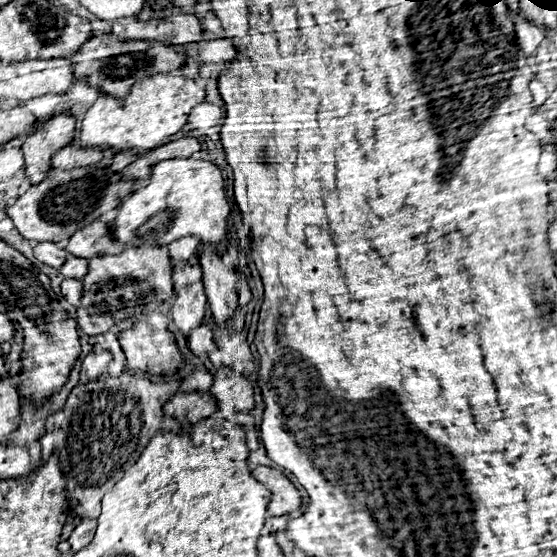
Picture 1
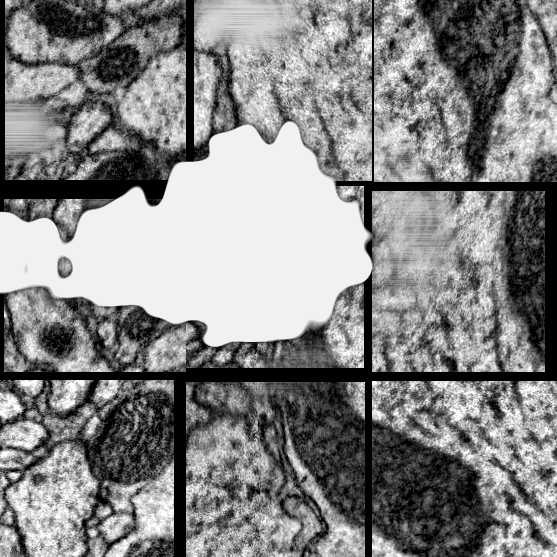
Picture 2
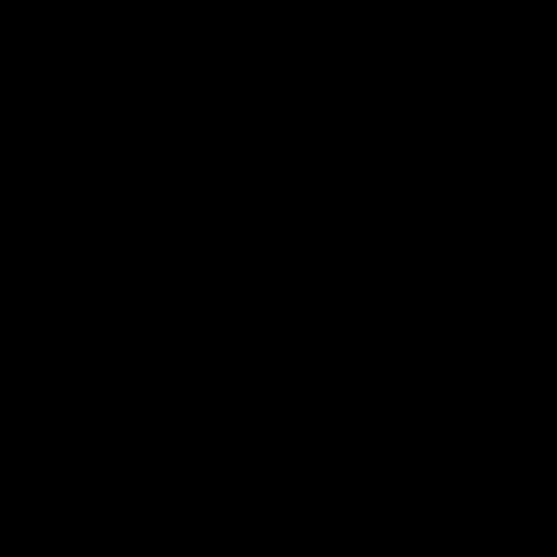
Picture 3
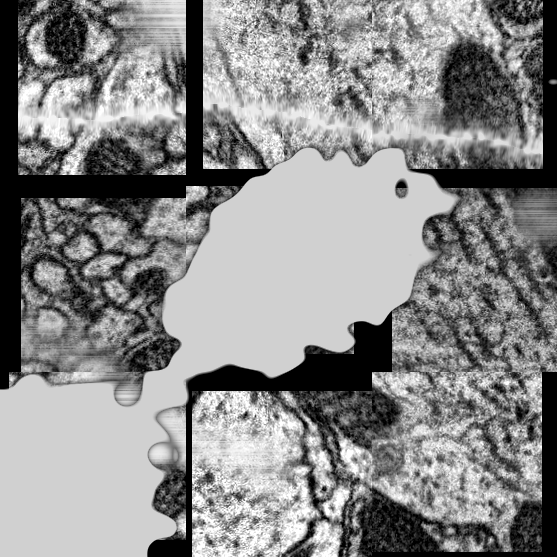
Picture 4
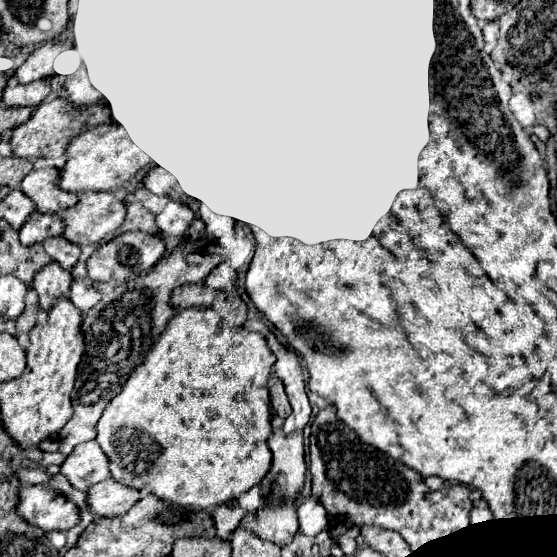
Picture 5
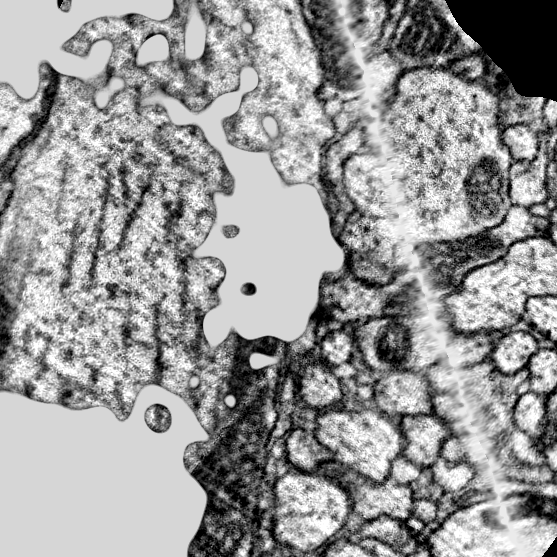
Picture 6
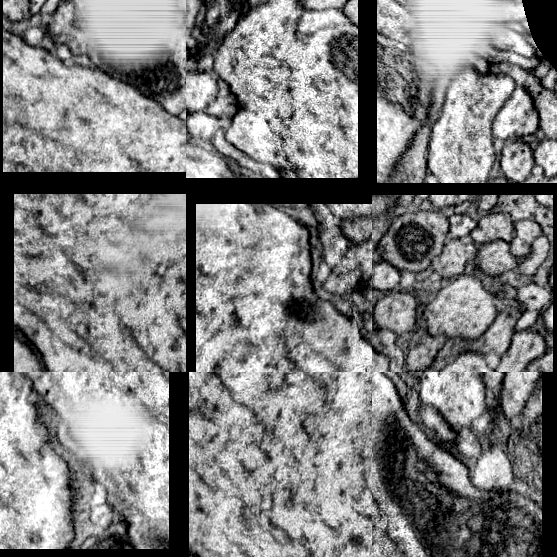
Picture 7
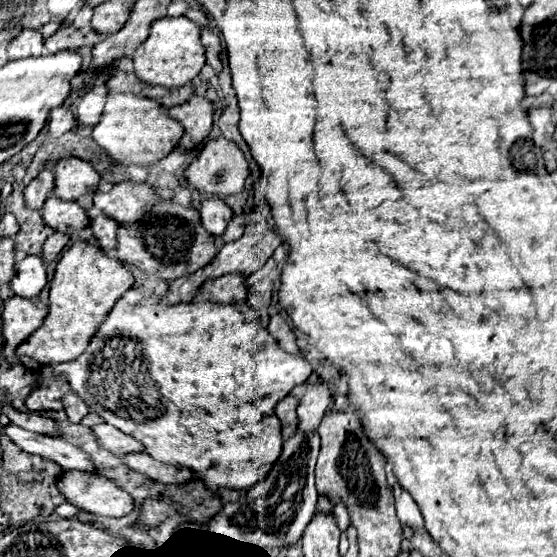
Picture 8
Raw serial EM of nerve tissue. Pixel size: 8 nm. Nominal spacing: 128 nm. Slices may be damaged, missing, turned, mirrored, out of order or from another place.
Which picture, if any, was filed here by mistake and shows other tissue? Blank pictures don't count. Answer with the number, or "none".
none

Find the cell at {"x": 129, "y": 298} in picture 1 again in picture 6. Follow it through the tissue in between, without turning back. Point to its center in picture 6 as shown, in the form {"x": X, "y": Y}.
{"x": 400, "y": 392}

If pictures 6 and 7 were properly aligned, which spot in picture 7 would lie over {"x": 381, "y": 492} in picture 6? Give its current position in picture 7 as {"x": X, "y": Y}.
{"x": 498, "y": 321}

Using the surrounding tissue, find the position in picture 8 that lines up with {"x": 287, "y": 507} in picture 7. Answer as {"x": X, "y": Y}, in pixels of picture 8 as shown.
{"x": 382, "y": 44}

